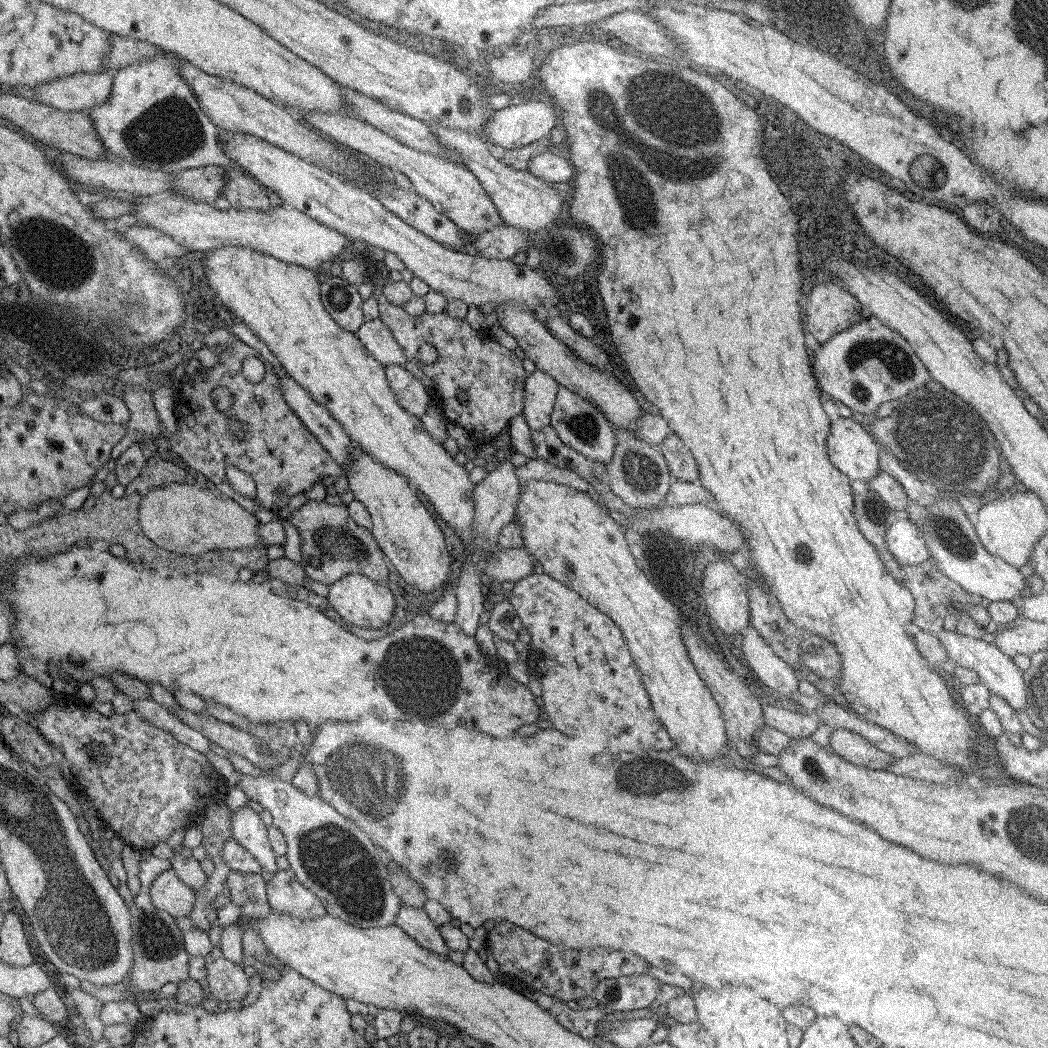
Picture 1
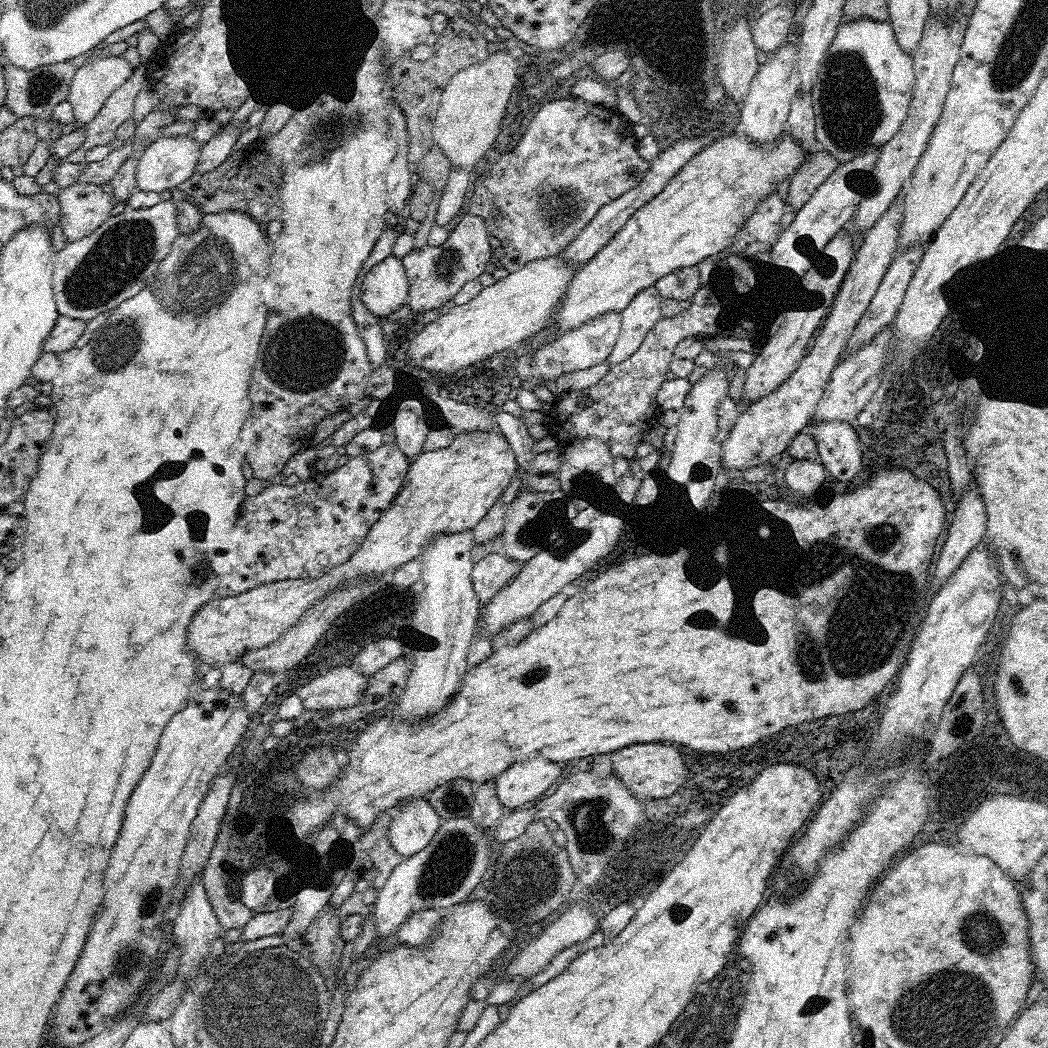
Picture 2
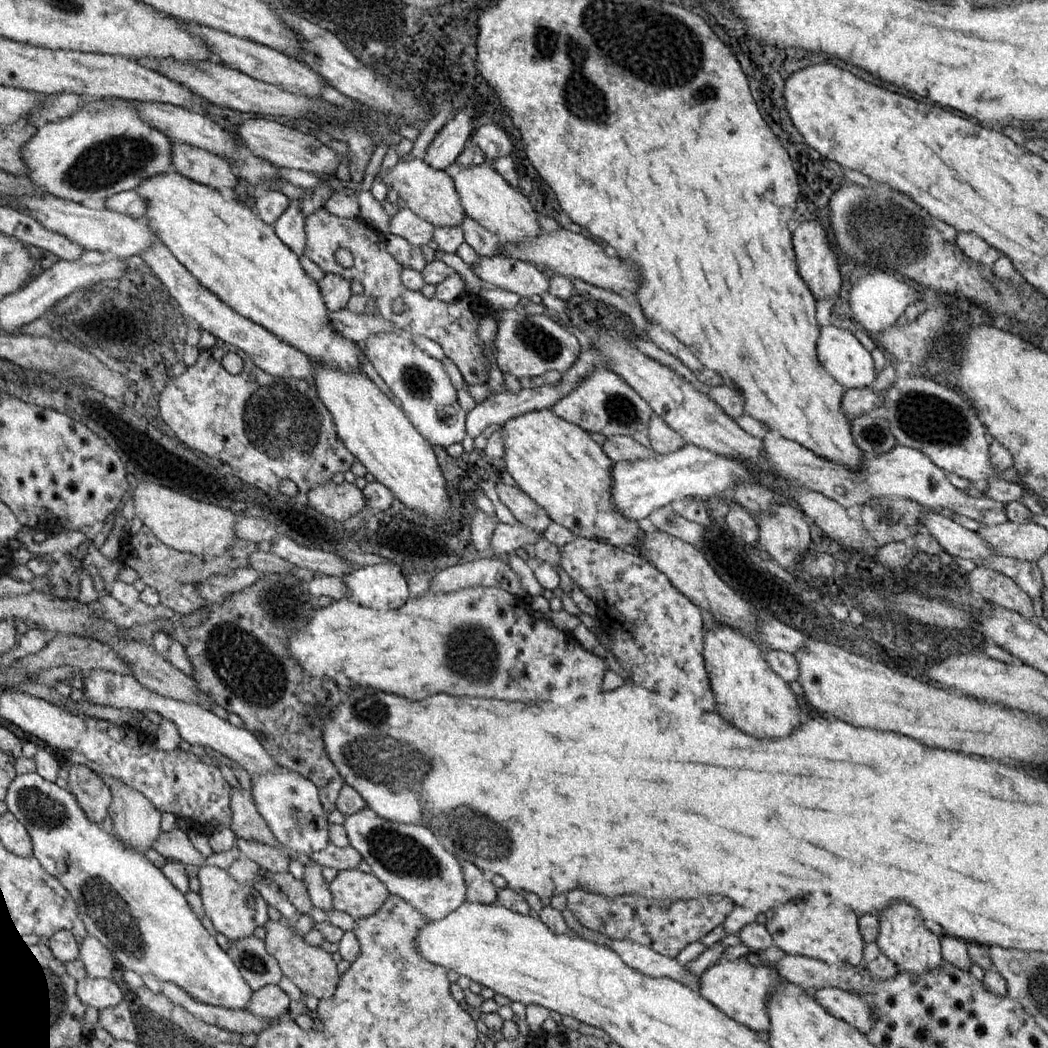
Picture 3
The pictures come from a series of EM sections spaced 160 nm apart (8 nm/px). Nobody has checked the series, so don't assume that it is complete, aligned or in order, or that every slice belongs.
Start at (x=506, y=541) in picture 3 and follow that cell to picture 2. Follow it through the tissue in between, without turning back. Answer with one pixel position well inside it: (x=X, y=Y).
(x=411, y=432)

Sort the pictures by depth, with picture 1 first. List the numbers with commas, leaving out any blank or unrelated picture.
1, 2, 3

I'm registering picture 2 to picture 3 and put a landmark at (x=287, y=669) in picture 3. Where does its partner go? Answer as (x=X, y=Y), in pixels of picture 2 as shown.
(x=314, y=172)

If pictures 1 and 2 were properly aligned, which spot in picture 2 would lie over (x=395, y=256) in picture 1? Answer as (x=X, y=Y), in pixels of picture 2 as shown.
(x=727, y=337)

